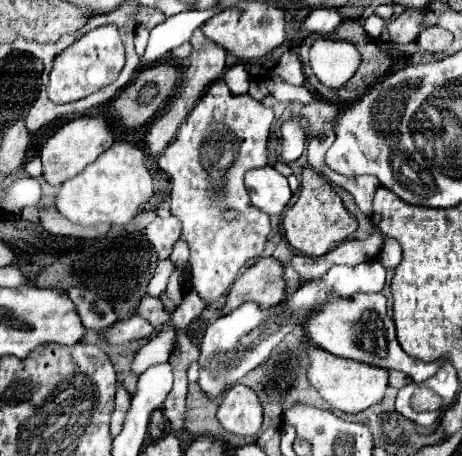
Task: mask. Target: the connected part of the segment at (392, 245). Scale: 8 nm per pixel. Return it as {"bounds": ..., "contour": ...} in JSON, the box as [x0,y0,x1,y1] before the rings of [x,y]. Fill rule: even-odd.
{"bounds":[378,240,402,268],"contour":[[[386,240],[378,258],[384,268],[396,268],[402,260],[402,248],[394,240]]]}

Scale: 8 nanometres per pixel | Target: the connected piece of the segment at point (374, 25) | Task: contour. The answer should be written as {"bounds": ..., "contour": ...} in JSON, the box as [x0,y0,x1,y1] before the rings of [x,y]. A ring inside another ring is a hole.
{"bounds":[364,14,384,38],"contour":[[[372,14],[370,18],[366,18],[366,22],[364,22],[364,30],[366,30],[366,34],[370,38],[378,38],[382,34],[382,26],[384,26],[384,20],[378,18],[376,14]]]}

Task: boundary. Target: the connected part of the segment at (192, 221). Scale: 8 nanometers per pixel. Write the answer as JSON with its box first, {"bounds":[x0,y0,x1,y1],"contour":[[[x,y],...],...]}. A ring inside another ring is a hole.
{"bounds":[158,80,272,304],"contour":[[[216,80],[200,98],[196,108],[188,114],[186,122],[178,130],[178,136],[164,148],[162,156],[158,158],[158,166],[166,170],[172,182],[172,214],[182,222],[182,240],[186,240],[190,246],[192,286],[206,304],[218,302],[230,290],[240,268],[250,258],[258,258],[264,252],[270,232],[270,218],[250,202],[250,196],[244,188],[244,174],[268,164],[266,144],[272,120],[272,108],[254,100],[250,94],[234,96],[224,80]],[[226,208],[236,210],[236,218],[230,222],[222,218],[222,210]]]}

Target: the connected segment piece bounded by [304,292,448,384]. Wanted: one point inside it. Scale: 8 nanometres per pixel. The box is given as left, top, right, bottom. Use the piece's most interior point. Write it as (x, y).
(359, 328)

